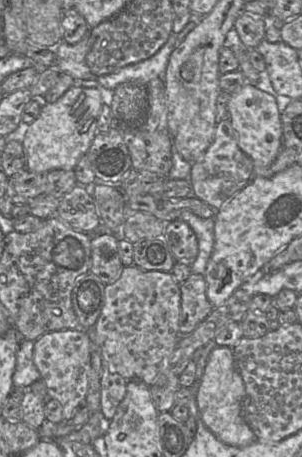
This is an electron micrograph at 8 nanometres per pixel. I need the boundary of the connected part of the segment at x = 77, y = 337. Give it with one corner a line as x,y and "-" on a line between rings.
81,328
48,332
34,343
33,362
46,386
49,399
58,400
63,407
63,422
70,423
77,406
86,400
91,372
90,339

